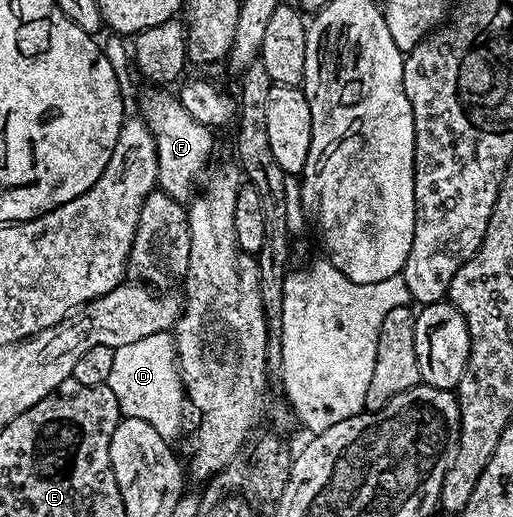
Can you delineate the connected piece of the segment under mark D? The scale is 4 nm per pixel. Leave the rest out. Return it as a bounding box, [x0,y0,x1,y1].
[106,332,187,441]

